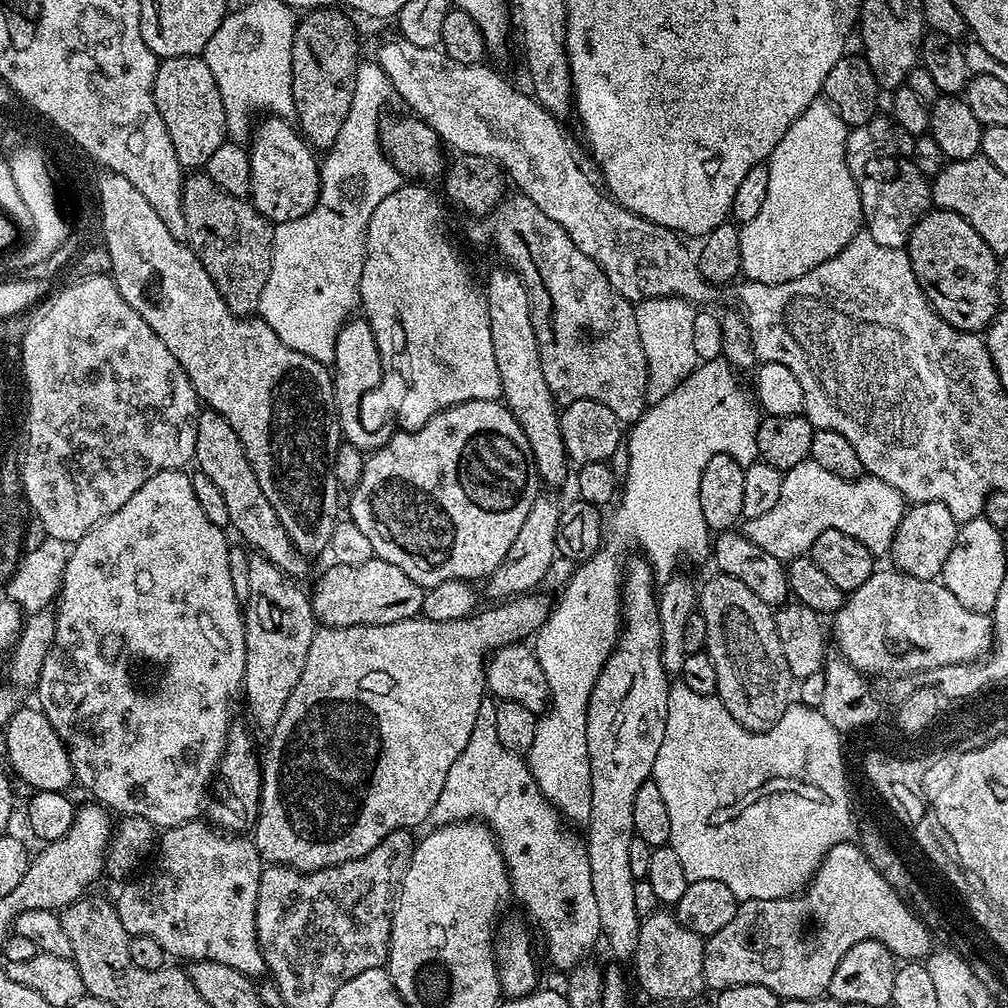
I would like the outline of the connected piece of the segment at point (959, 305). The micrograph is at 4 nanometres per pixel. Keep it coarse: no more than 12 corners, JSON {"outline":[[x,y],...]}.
{"outline":[[929,211],[906,251],[932,309],[983,333],[998,257],[953,212]]}

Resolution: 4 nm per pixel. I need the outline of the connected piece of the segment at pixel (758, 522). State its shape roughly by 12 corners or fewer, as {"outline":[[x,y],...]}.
{"outline":[[809,458],[784,472],[774,510],[744,520],[785,562],[826,530],[880,558],[904,496],[867,474],[843,480]]}

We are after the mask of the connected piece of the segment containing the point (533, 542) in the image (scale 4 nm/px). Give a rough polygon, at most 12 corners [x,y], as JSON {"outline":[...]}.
{"outline":[[536,495],[506,558],[492,598],[539,589],[558,560],[561,501]]}

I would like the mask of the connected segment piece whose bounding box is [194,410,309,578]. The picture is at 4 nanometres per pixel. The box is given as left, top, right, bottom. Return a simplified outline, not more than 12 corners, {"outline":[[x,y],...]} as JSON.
{"outline":[[222,414],[197,415],[194,464],[218,486],[231,531],[290,577],[290,542]]}

